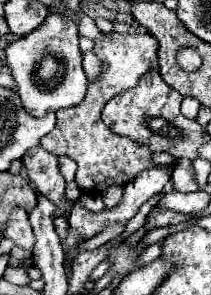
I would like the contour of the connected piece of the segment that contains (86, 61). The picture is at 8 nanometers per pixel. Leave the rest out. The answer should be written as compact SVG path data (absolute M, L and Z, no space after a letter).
M84 52L84 54L82 54L82 68L84 68L84 72L86 72L86 76L88 76L90 80L96 78L96 74L98 74L98 70L100 70L100 62L98 62L98 58L94 56L94 52Z

